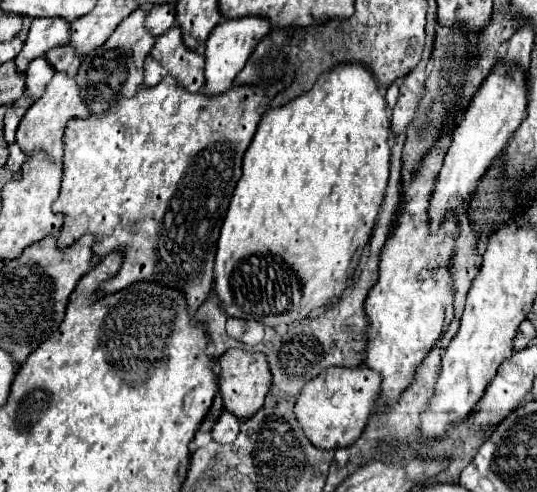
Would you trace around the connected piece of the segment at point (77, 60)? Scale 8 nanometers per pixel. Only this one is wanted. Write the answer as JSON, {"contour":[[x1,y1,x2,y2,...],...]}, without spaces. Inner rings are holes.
{"contour":[[66,43,62,47,50,49,48,61,52,63,52,67,56,71,66,71,66,73,70,73,74,77,78,73,78,69,80,69,80,63,82,63,82,55,76,55,76,53,78,51,70,49,70,43]]}

